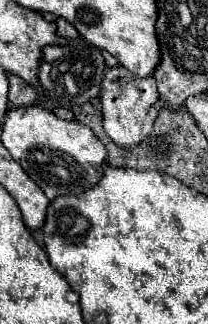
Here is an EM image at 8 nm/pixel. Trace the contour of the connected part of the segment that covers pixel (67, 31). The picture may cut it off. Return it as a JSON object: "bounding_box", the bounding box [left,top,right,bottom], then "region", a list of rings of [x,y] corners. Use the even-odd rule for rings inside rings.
{"bounding_box":[57,19,79,39],"region":[[[57,19],[57,35],[67,37],[67,39],[77,39],[79,37],[77,29],[71,23],[67,23],[65,19]]]}

